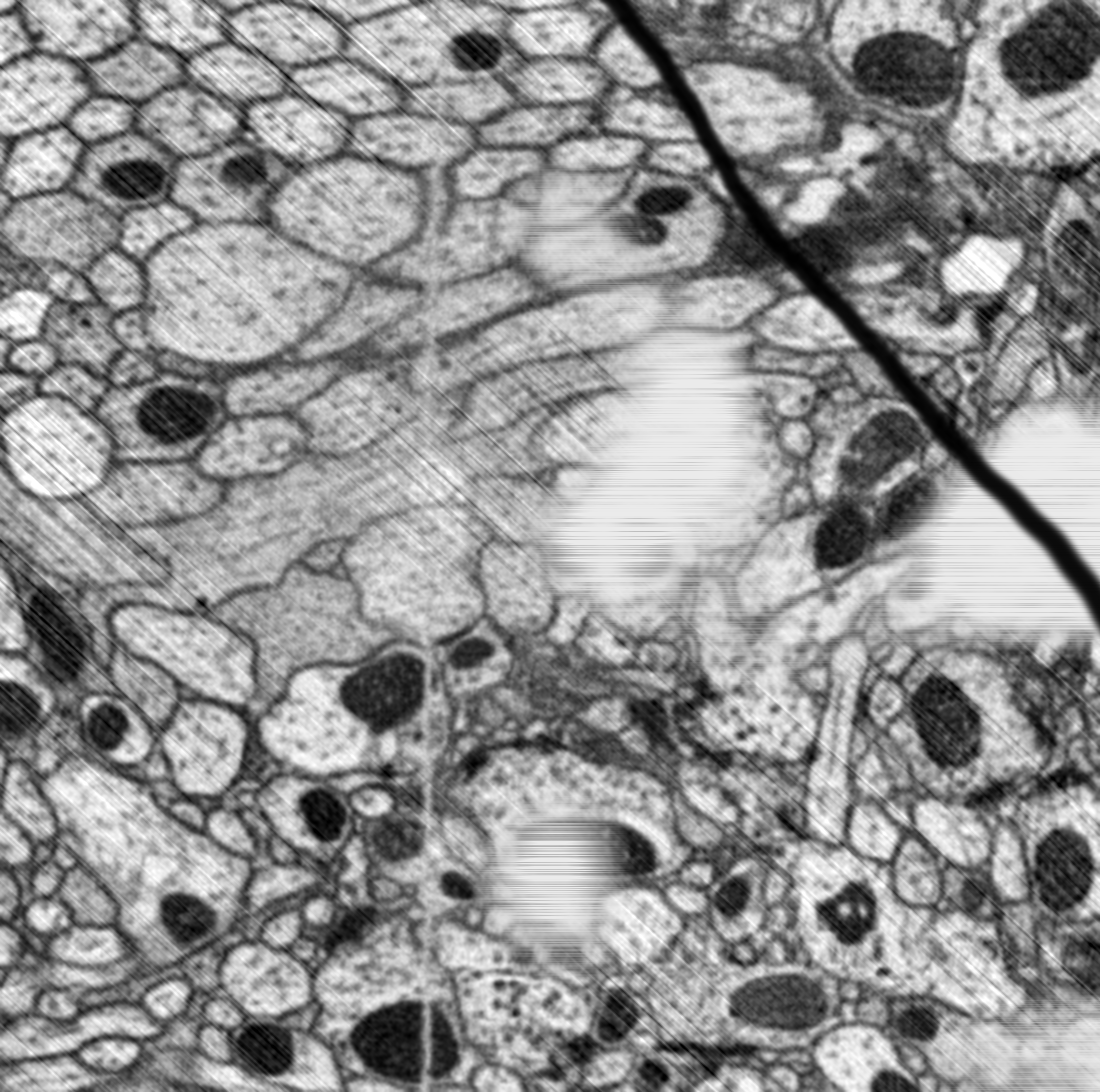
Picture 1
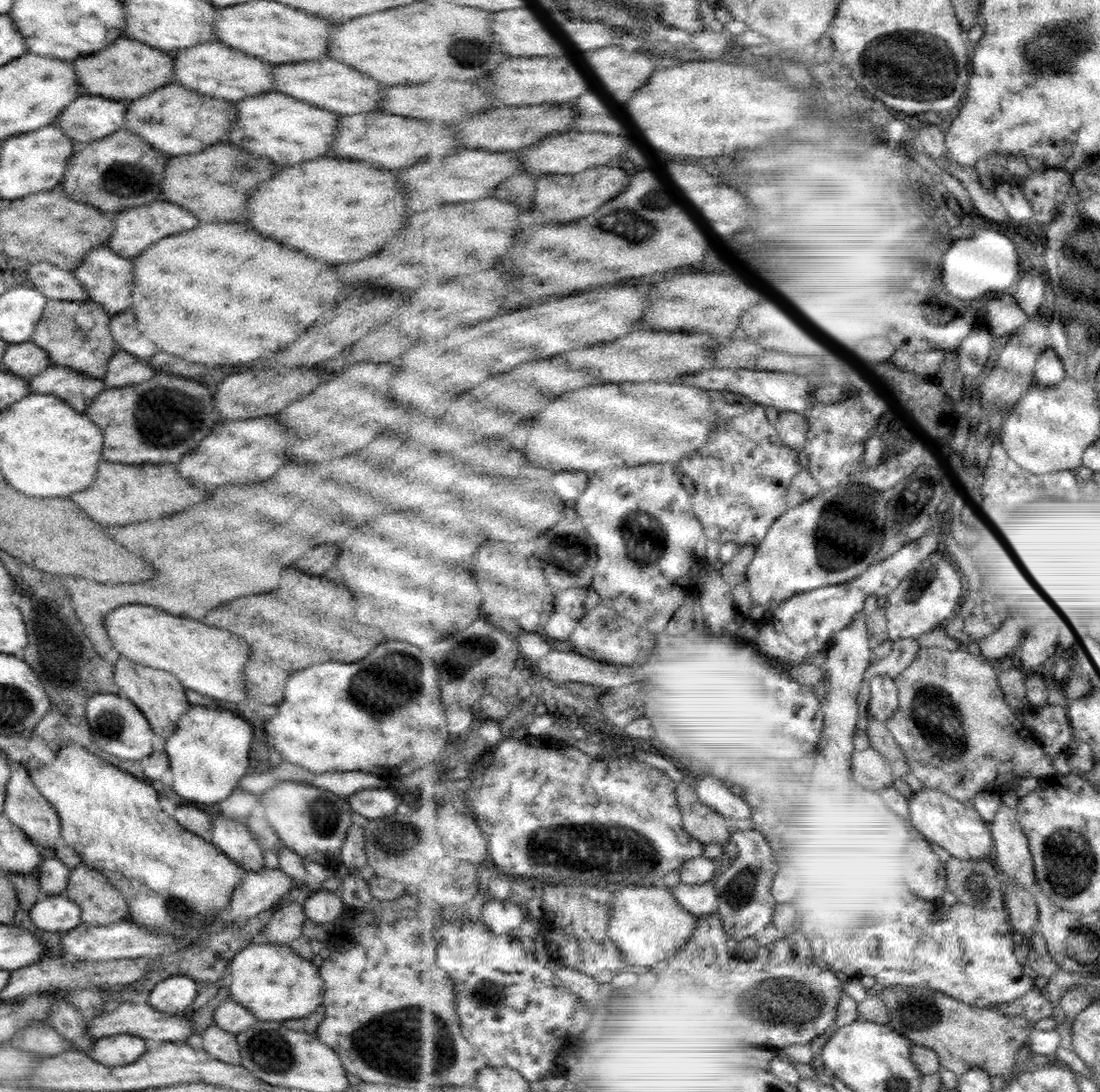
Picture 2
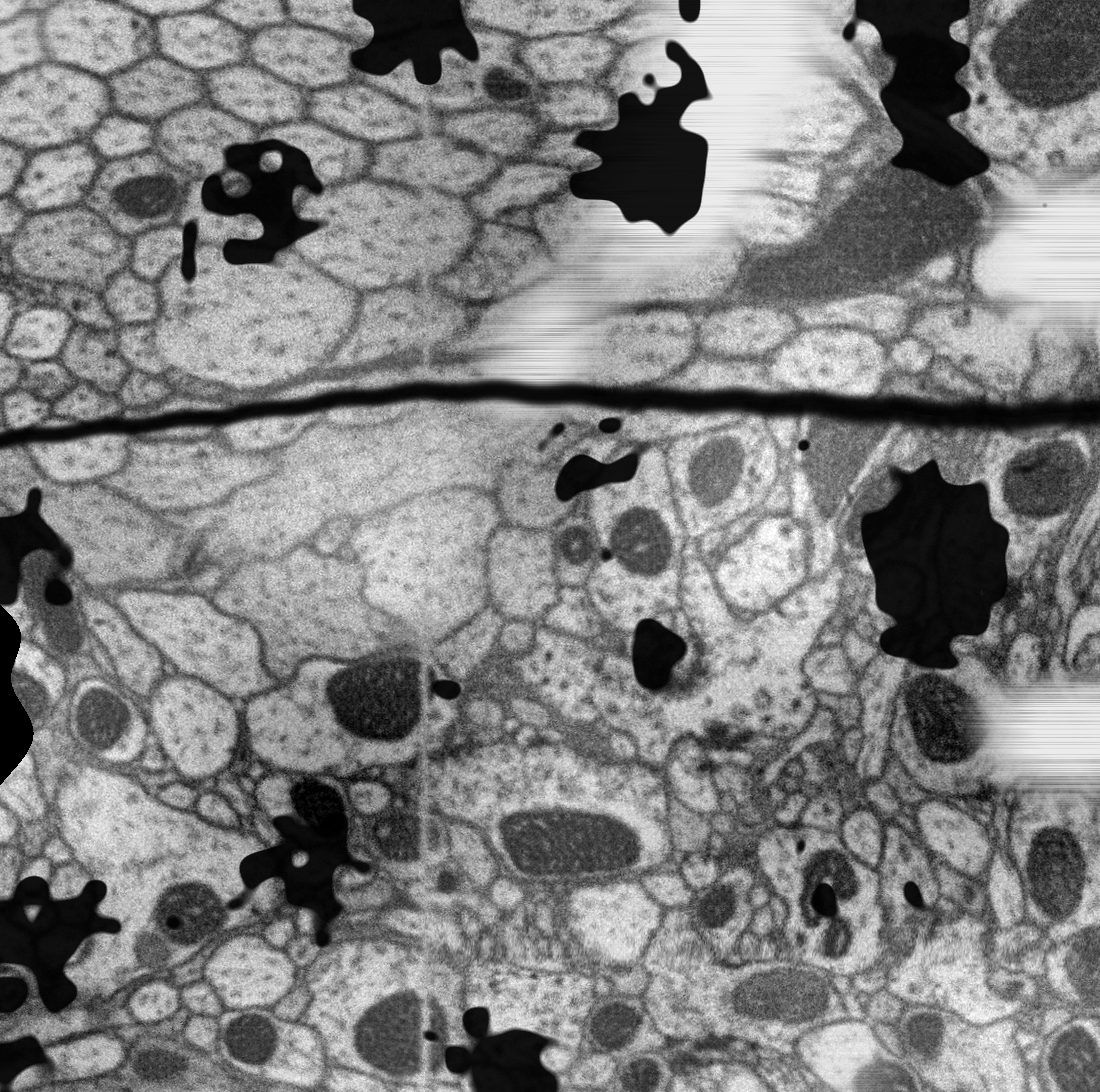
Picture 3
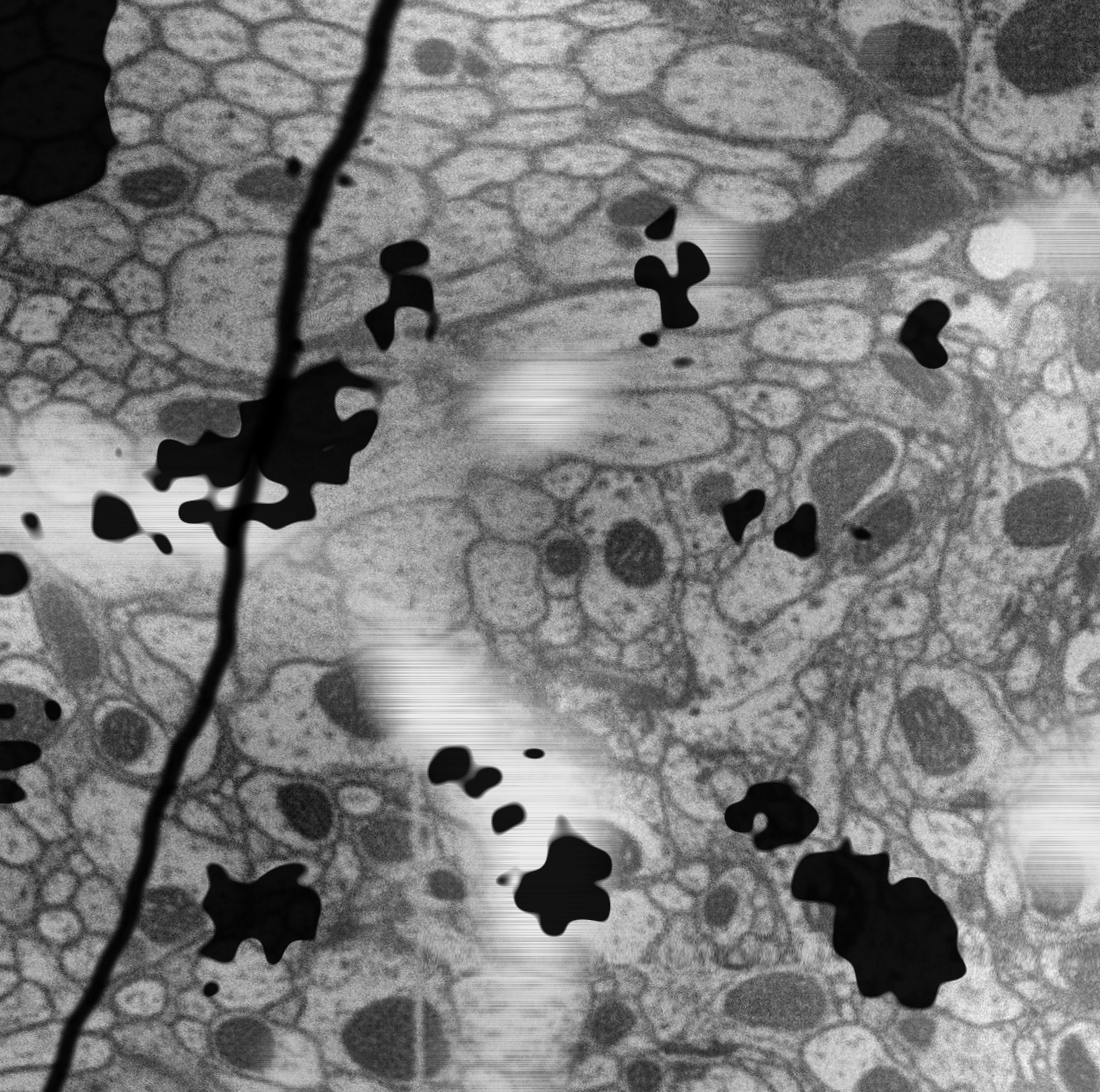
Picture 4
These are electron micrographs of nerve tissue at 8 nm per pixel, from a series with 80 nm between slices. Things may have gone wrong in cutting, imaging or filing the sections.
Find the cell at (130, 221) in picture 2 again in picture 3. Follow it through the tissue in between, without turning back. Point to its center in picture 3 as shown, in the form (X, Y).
(151, 252)

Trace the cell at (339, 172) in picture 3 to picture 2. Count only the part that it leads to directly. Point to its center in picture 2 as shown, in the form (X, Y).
(290, 132)

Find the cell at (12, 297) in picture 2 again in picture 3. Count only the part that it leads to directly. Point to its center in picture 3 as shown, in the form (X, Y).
(40, 335)

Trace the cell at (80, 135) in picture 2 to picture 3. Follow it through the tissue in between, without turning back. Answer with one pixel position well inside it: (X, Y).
(116, 138)

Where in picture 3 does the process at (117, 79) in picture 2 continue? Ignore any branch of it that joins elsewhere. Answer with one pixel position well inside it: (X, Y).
(156, 86)

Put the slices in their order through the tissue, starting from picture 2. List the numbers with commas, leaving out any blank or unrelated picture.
2, 1, 4, 3

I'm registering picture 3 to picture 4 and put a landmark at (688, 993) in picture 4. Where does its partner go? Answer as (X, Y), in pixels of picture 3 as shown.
(691, 990)

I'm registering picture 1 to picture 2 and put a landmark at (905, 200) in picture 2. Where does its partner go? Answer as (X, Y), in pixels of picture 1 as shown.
(901, 203)

